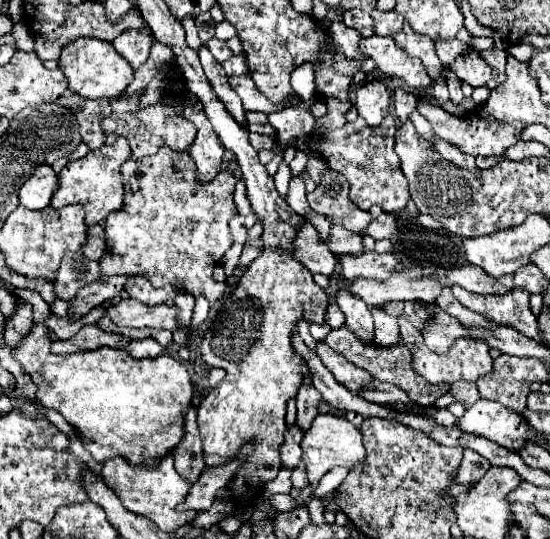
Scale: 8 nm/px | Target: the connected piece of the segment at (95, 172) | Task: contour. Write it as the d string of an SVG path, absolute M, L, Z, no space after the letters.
M118 138L114 144L104 144L98 150L88 152L84 158L68 162L60 172L60 188L52 196L50 206L62 208L68 204L84 204L86 206L86 226L100 224L110 212L122 206L124 190L120 178L120 166L130 156L130 146L126 138Z

